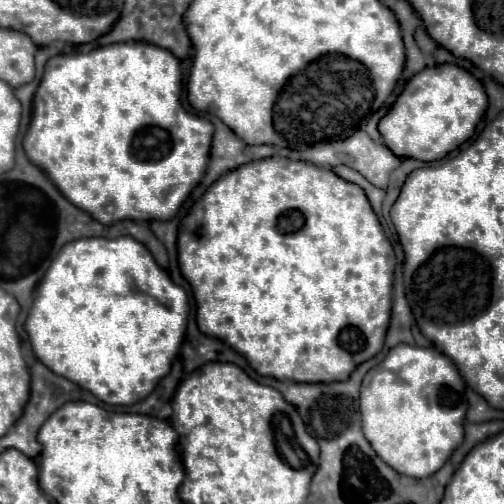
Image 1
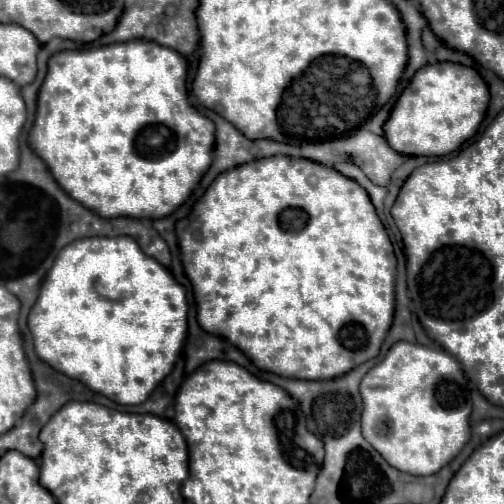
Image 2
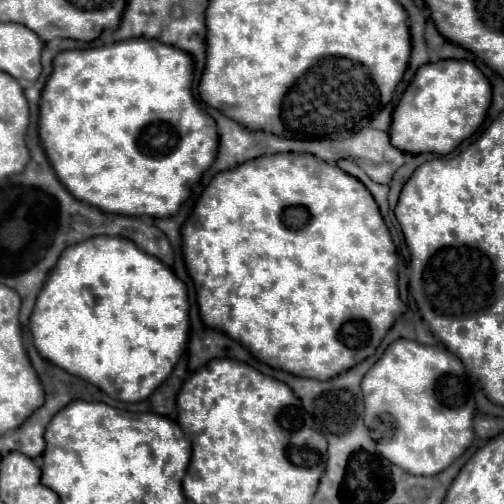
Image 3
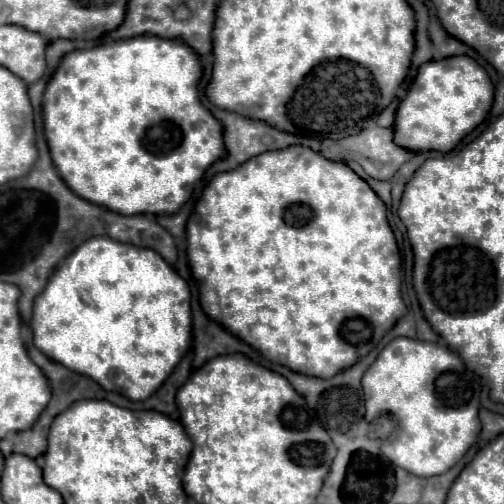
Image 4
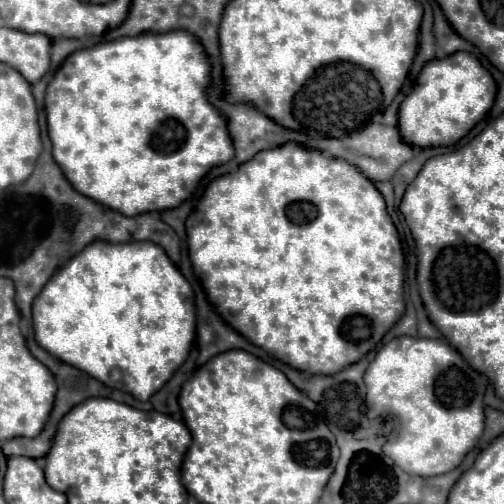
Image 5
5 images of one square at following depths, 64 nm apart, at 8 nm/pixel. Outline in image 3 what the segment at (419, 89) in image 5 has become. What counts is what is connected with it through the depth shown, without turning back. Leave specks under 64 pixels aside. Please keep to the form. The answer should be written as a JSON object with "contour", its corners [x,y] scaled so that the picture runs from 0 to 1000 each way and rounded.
{"contour":[[[869,119],[829,135],[817,167],[794,194],[774,250],[774,278],[813,306],[893,306],[933,274],[968,222],[976,171],[952,135],[933,119]]]}

